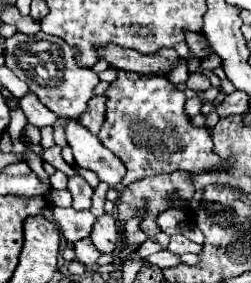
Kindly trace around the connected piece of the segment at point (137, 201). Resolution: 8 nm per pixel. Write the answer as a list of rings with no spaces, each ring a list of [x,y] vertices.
[[[178,170],[178,172],[172,172],[172,174],[158,174],[158,176],[152,176],[152,178],[142,178],[142,180],[136,180],[132,182],[130,186],[124,188],[124,192],[120,194],[120,202],[118,202],[118,218],[116,218],[116,226],[118,226],[118,232],[122,234],[124,232],[124,226],[130,218],[134,216],[140,216],[142,222],[140,222],[140,230],[146,232],[146,236],[156,236],[160,234],[160,226],[156,224],[156,218],[168,210],[168,208],[174,208],[178,204],[182,206],[188,206],[192,202],[192,196],[194,196],[194,184],[192,184],[192,174],[186,174],[184,170]]]

